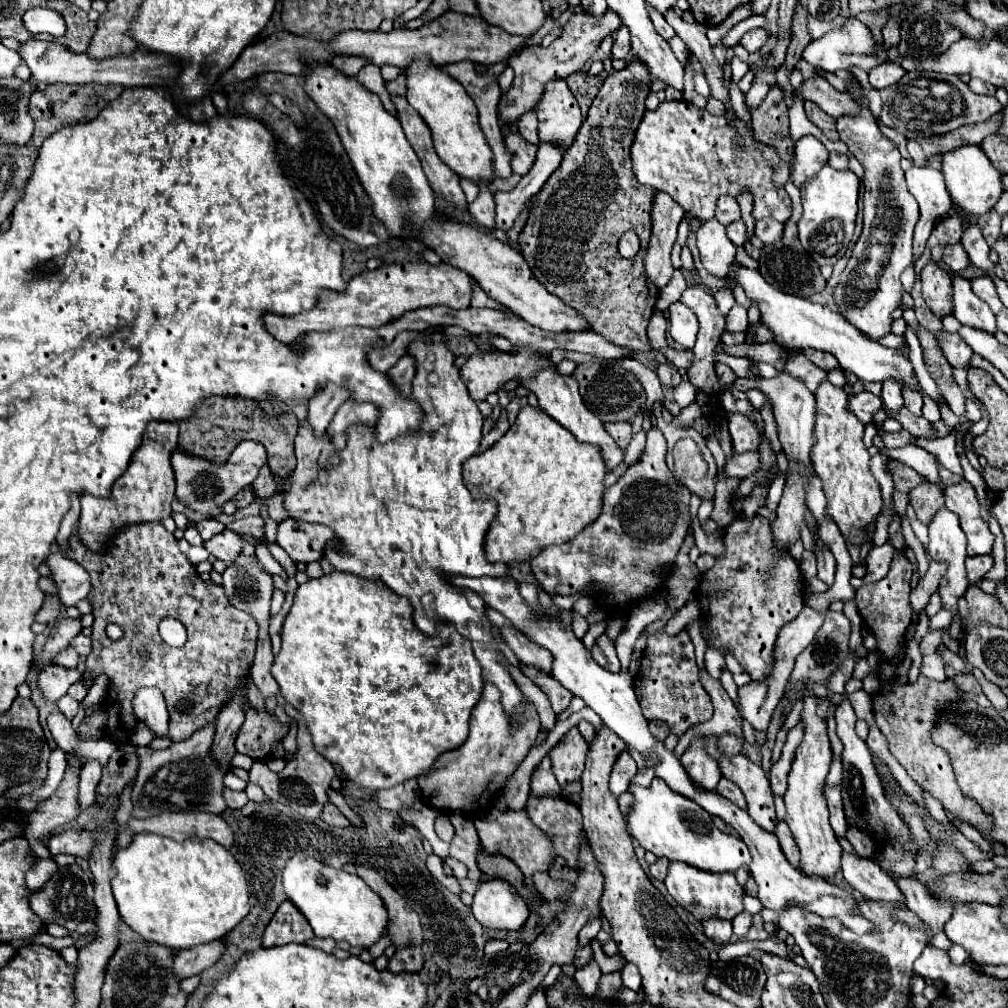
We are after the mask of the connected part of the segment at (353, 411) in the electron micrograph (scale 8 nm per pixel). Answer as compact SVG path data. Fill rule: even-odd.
M345 401L333 421L327 427L327 433L331 435L331 443L337 447L337 451L345 449L347 443L347 429L355 427L355 425L365 425L365 427L375 427L375 419L377 419L377 409L371 403L351 403Z

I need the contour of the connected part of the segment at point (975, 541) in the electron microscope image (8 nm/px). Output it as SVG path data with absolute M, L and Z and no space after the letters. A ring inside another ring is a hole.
M961 481L945 489L945 507L955 511L961 521L961 529L967 535L967 553L987 555L991 553L995 535L989 531L987 521L981 517L981 505L971 483Z

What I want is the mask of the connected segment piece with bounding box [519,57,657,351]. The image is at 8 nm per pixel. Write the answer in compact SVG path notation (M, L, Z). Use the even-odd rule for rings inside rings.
M635 57L629 59L627 67L609 75L593 99L589 113L579 129L573 145L563 155L561 165L543 185L541 193L531 199L529 219L525 229L519 235L519 245L525 261L529 263L533 275L547 287L549 293L559 295L559 299L577 309L589 321L589 327L603 335L607 341L617 343L625 349L649 349L647 341L647 323L653 313L657 301L657 289L647 281L643 269L643 255L647 251L647 243L651 237L651 209L655 189L641 185L633 177L631 165L631 145L645 113L645 99L649 95L649 69ZM635 231L641 239L641 249L633 259L623 259L617 251L617 243L623 233ZM587 289L593 293L591 299L585 299Z

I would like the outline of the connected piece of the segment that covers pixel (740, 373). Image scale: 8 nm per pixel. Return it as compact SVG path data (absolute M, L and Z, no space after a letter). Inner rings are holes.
M719 353L717 362L728 365L738 378L752 378L749 374L751 360L746 357L732 357L725 353Z

